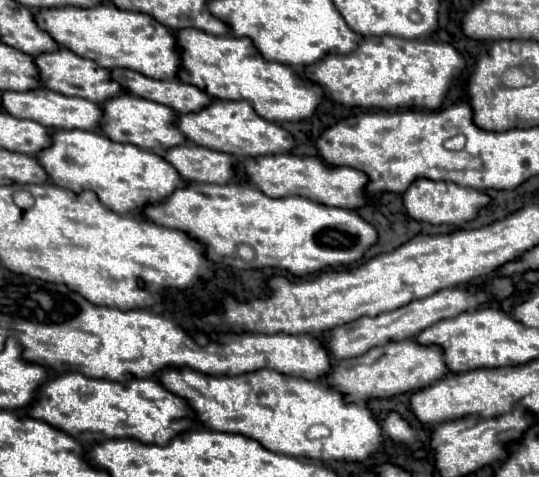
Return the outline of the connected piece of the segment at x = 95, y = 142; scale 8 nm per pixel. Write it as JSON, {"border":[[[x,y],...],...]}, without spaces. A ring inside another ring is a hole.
{"border":[[[54,130],[50,146],[36,154],[36,160],[48,172],[50,182],[64,186],[74,194],[92,190],[104,206],[118,214],[140,214],[150,202],[160,202],[182,186],[180,174],[158,154],[132,144],[118,144],[88,130]]]}

